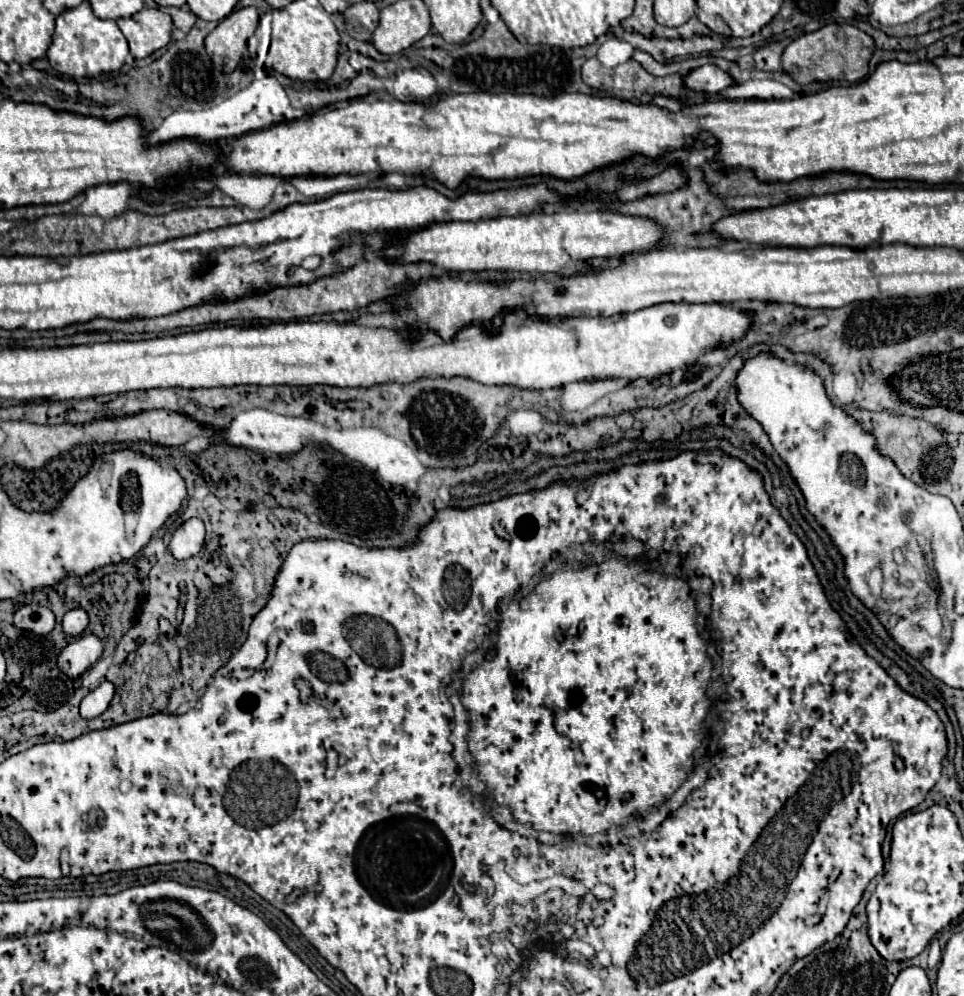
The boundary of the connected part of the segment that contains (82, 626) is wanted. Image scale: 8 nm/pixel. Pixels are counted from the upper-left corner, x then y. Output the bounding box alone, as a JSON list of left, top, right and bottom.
[62,609,88,637]

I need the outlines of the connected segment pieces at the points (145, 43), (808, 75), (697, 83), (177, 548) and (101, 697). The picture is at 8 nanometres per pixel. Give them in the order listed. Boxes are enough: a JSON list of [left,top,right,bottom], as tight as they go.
[[118,7,172,59],[782,23,876,85],[684,65,734,95],[170,519,206,559],[80,681,114,721]]

